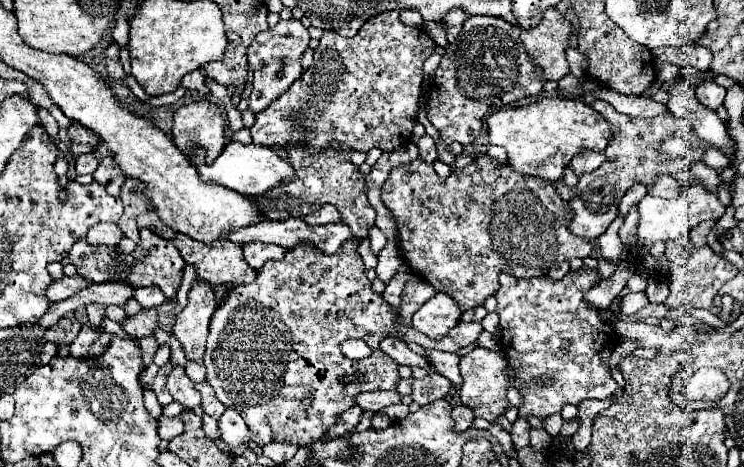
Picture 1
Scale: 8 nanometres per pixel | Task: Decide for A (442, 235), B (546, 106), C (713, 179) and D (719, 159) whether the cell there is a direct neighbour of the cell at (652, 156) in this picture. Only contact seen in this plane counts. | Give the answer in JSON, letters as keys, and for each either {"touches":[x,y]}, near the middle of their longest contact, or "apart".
{"A":{"touches":[571,230]},"B":{"touches":[606,120]},"C":{"touches":[693,163]},"D":{"touches":[705,152]}}

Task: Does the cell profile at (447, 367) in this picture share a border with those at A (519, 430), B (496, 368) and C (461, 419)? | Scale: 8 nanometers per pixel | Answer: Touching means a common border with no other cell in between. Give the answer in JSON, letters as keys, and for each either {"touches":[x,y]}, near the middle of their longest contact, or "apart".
{"A":"apart","B":{"touches":[460,374]},"C":"apart"}

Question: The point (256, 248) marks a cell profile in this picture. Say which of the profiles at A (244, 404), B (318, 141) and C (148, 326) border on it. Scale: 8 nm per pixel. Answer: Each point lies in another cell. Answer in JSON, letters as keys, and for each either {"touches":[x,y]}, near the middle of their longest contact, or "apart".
{"A":{"touches":[274,259]},"B":"apart","C":"apart"}

